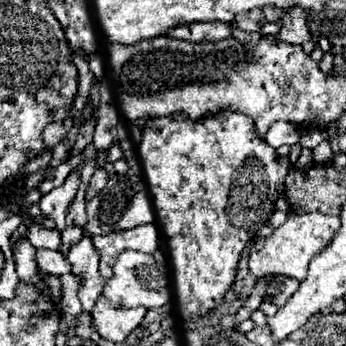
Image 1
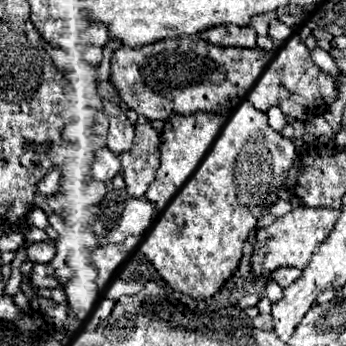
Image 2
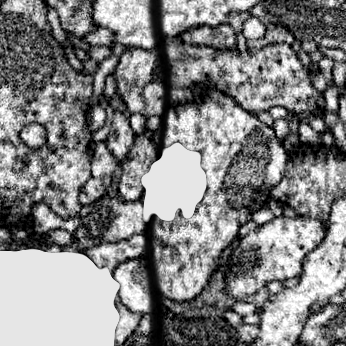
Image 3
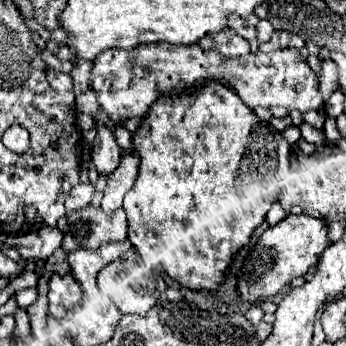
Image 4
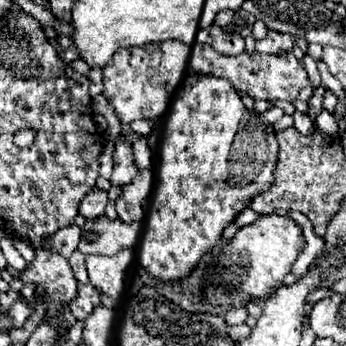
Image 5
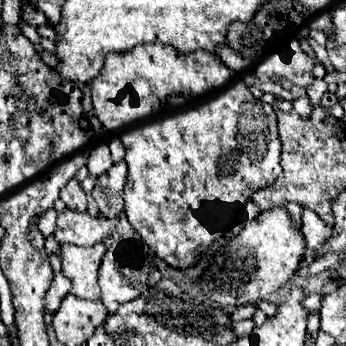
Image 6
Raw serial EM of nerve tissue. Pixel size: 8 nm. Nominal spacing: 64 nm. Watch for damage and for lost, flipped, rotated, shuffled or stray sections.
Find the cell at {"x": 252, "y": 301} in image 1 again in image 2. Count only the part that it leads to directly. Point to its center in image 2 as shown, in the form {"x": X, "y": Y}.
{"x": 285, "y": 277}

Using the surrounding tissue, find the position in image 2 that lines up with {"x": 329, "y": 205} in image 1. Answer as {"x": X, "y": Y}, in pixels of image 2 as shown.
{"x": 336, "y": 196}

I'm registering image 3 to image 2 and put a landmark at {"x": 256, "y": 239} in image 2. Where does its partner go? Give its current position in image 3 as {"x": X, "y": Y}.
{"x": 244, "y": 248}

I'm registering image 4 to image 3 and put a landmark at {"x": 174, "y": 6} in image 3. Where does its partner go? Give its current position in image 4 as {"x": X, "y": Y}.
{"x": 187, "y": 8}

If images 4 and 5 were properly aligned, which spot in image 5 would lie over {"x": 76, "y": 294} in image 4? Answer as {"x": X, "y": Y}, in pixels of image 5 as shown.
{"x": 101, "y": 294}

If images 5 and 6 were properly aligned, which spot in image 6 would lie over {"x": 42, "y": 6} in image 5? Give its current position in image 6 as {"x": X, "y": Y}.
{"x": 33, "y": 16}

